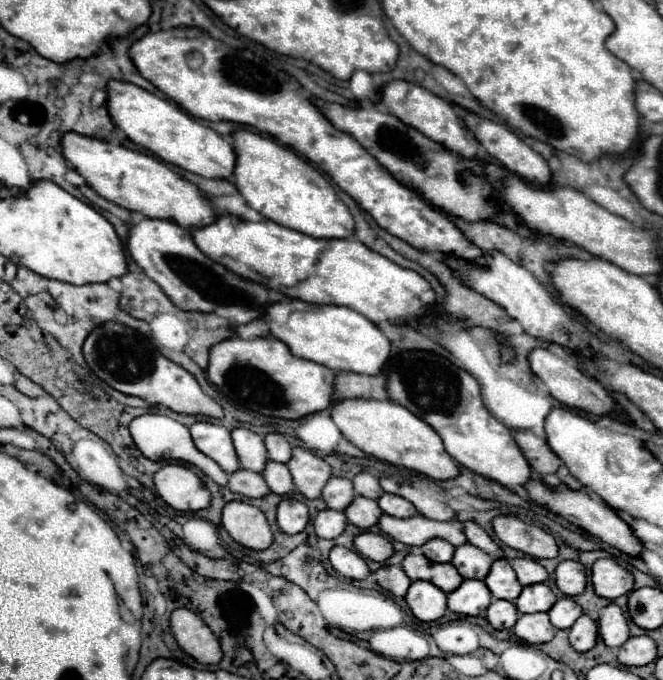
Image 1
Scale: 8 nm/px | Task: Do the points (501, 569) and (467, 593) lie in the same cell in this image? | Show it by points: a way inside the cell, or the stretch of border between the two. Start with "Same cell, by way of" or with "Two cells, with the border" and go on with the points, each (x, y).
Two cells, with the border (484, 580), (486, 586), (489, 588), (490, 594), (494, 597), (494, 600)

